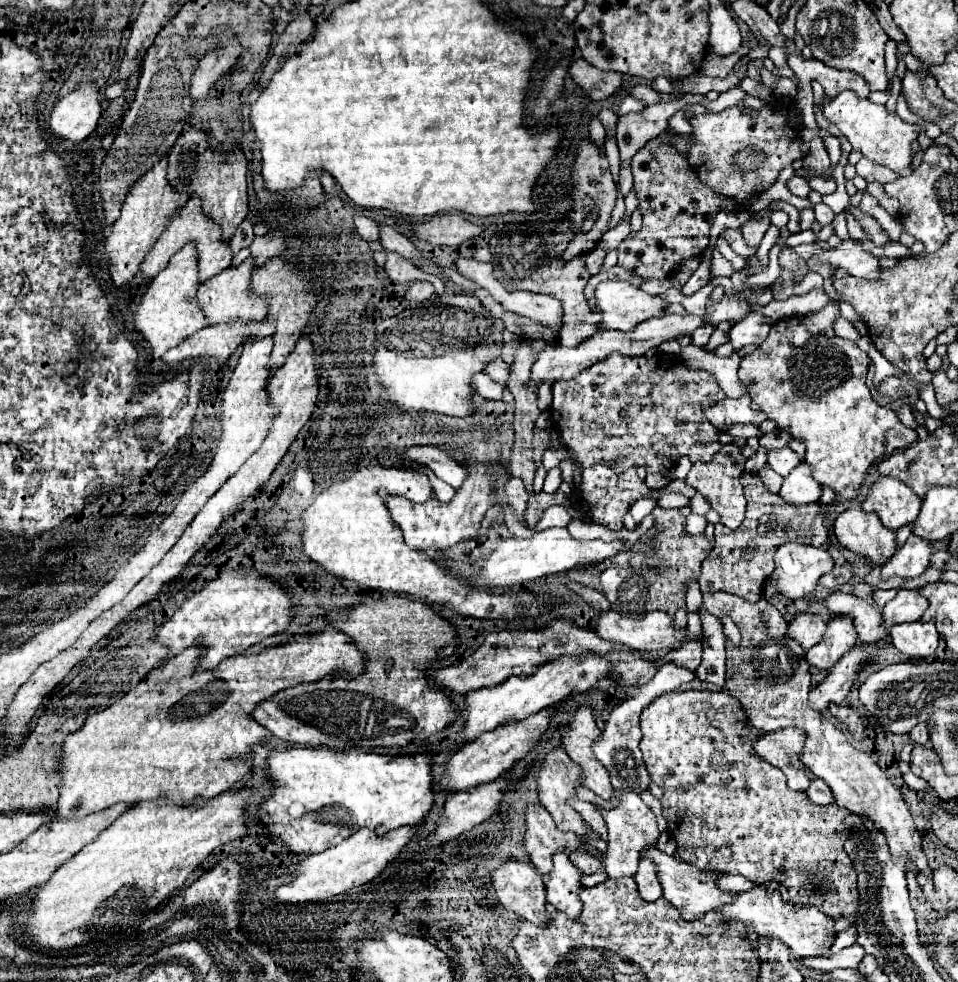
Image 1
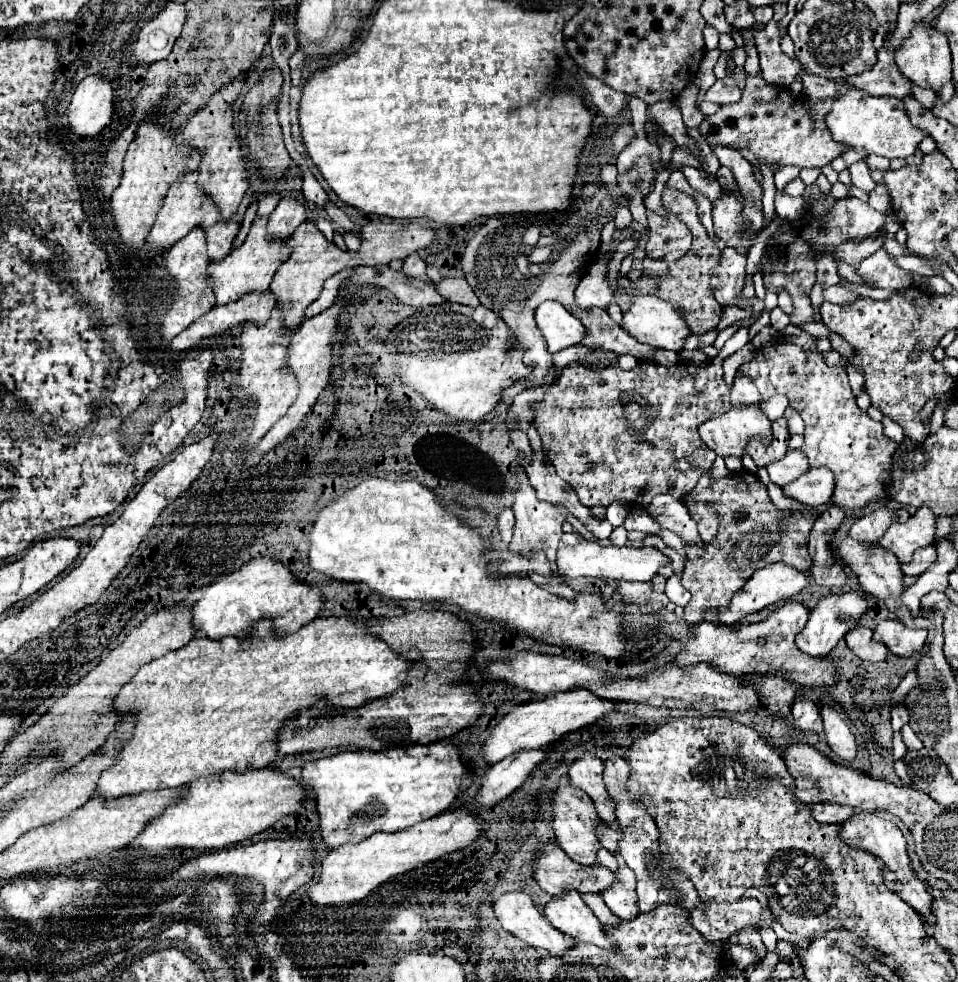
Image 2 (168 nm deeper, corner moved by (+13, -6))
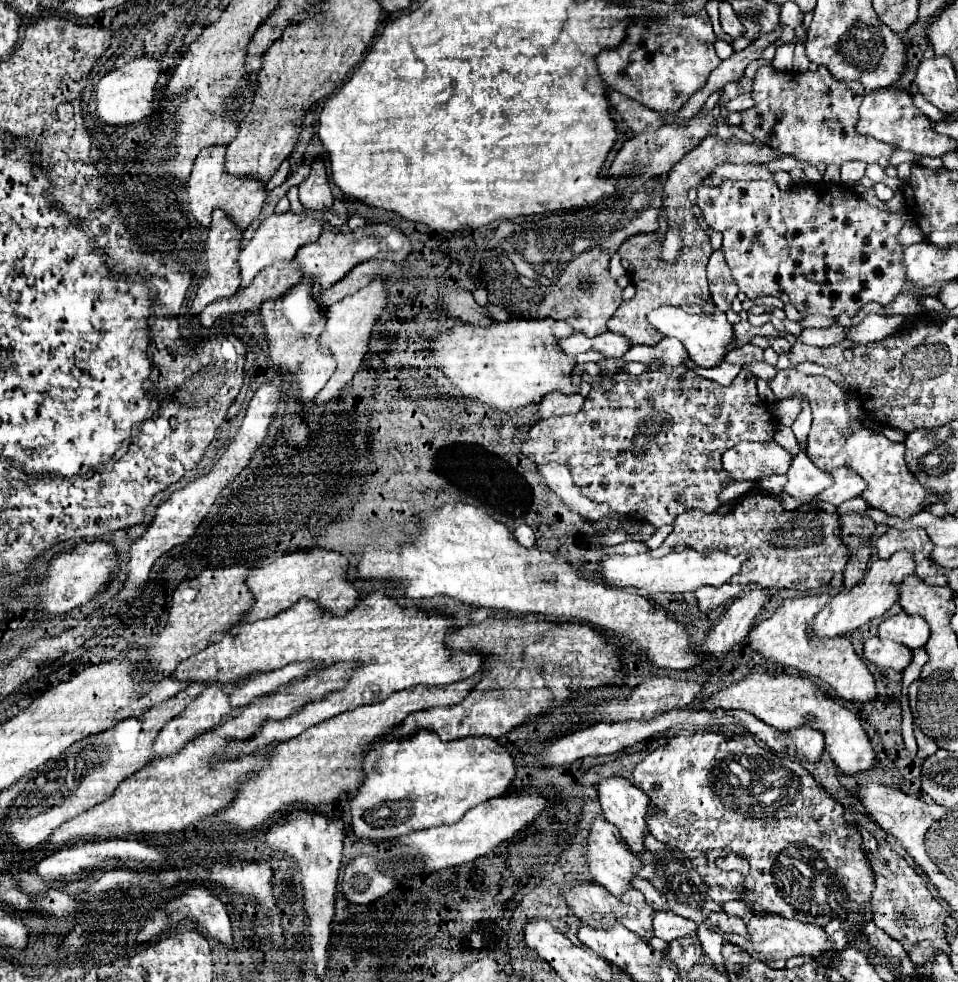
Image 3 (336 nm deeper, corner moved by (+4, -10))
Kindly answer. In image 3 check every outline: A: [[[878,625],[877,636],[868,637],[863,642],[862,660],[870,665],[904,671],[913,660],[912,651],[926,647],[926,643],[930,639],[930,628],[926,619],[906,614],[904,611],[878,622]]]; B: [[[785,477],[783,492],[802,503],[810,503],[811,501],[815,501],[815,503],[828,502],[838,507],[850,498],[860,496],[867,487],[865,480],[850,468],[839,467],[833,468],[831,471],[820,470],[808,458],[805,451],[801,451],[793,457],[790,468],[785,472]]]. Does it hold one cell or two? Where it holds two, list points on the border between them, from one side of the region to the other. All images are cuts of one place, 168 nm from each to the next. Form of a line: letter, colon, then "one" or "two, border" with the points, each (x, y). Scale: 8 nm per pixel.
A: two, border (876, 637), (882, 640), (890, 639), (896, 641), (912, 650)
B: two, border (829, 471), (830, 484), (820, 491), (813, 500)

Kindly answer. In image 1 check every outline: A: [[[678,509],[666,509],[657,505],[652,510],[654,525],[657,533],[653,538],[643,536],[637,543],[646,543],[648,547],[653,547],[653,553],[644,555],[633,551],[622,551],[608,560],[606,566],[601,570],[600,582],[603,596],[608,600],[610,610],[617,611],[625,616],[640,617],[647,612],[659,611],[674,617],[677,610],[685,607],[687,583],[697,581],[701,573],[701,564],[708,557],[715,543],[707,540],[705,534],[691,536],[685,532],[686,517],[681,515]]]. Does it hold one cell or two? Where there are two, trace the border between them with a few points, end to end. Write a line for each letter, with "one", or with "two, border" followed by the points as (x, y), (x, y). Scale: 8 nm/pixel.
A: one

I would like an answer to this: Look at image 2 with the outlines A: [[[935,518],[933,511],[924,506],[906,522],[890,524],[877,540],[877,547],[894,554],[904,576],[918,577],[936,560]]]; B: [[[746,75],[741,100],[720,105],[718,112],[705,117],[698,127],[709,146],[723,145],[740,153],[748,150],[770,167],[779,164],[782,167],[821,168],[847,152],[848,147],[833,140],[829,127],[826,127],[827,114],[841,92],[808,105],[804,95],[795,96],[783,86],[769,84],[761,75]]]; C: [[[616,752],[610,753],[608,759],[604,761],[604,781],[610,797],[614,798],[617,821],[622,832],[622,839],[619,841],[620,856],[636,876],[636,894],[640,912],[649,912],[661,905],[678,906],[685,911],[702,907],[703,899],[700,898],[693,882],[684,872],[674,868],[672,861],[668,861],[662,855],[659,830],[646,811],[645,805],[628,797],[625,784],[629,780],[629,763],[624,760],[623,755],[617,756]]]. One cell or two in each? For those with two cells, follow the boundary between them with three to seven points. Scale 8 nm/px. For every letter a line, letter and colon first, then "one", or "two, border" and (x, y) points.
A: two, border (934, 543), (919, 547), (907, 562), (900, 564)
B: one
C: one

